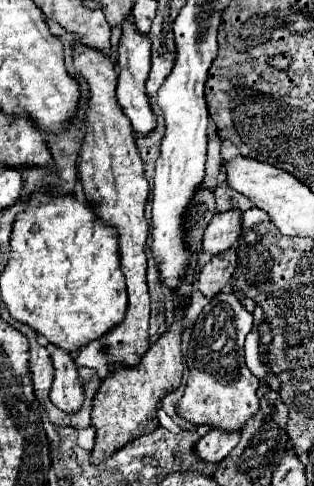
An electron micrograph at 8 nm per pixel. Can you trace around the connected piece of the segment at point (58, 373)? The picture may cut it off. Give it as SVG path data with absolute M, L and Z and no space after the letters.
M53 345L51 359L55 365L51 401L59 409L71 413L71 411L79 409L79 405L83 405L83 391L81 391L81 383L79 383L77 365L75 365L71 353L67 353L65 349L61 349L57 345Z

